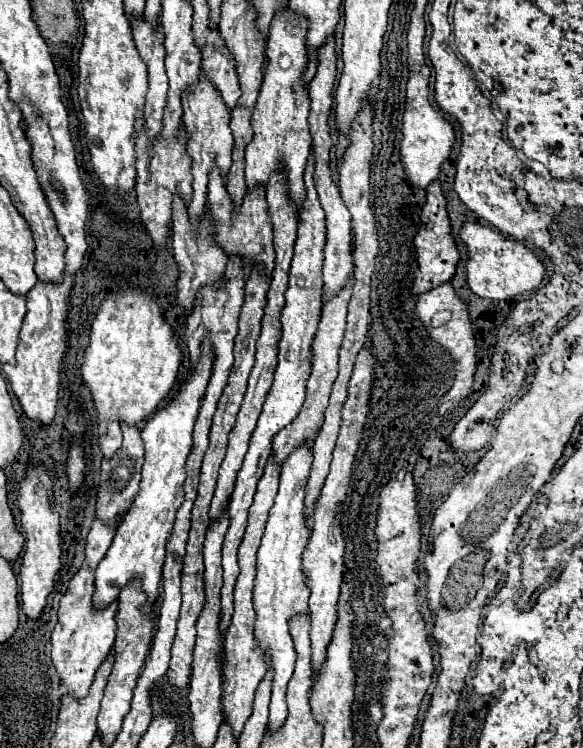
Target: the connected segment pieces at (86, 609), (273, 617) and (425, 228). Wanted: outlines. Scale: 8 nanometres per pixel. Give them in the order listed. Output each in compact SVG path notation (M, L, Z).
M99 520L93 522L93 528L87 536L83 568L73 576L69 590L61 598L59 622L51 636L51 640L53 640L51 660L61 676L61 682L67 688L67 694L71 694L77 700L87 696L97 668L101 666L101 662L113 648L113 640L115 640L115 632L117 632L115 630L117 628L117 622L115 622L117 600L115 600L115 604L109 604L109 608L93 608L93 576L95 576L97 564L103 560L105 552L109 550L119 524L121 524L121 520L117 520L117 524L101 524Z
M313 446L309 448L295 448L293 456L285 460L281 468L281 484L275 498L275 504L269 512L267 528L263 534L261 548L257 552L257 578L255 578L255 636L259 646L269 656L269 662L275 668L273 678L273 696L269 706L269 726L277 730L283 726L287 718L287 702L285 690L287 682L293 674L295 664L295 650L293 640L289 634L289 618L295 614L307 614L307 600L309 600L309 586L307 576L303 574L303 552L309 544L311 536L311 522L305 516L305 484L309 478L309 464L313 464Z
M433 180L429 186L427 186L427 204L423 206L423 212L421 212L421 228L415 236L415 248L417 248L417 274L415 274L415 280L413 280L413 292L415 294L423 294L431 288L437 288L441 286L443 282L449 282L455 274L455 268L457 268L457 262L461 258L459 250L457 250L457 244L455 244L455 238L451 234L451 222L449 222L449 216L447 216L447 208L445 208L445 196L441 192L441 182L439 180Z

